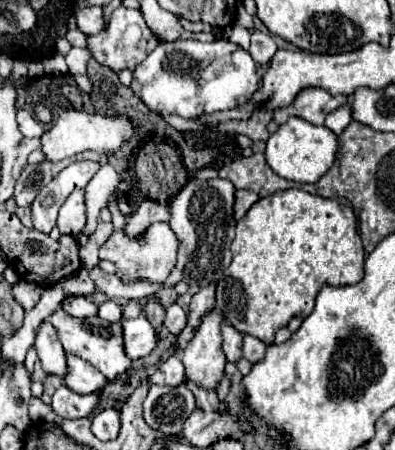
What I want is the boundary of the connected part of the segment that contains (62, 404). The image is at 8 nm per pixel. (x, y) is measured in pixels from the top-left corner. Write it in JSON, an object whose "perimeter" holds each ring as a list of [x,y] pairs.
{"perimeter":[[[61,385],[55,395],[51,407],[55,409],[57,415],[67,417],[67,419],[83,419],[83,417],[93,417],[95,409],[101,405],[101,391],[89,393],[89,395],[79,395],[65,385]]]}

